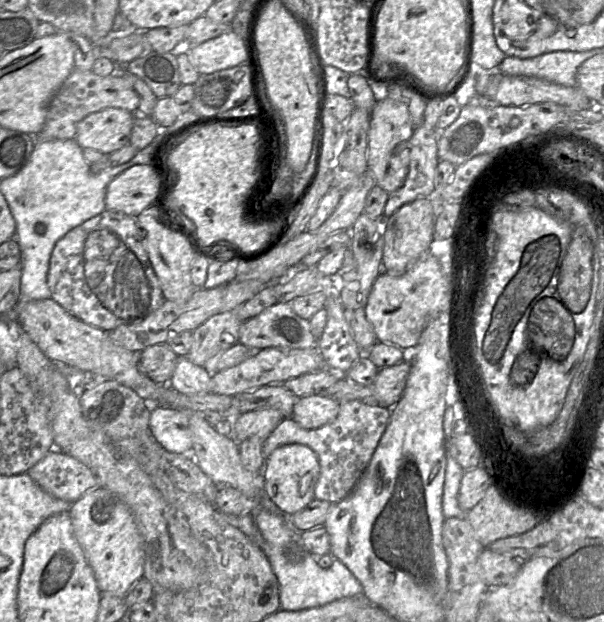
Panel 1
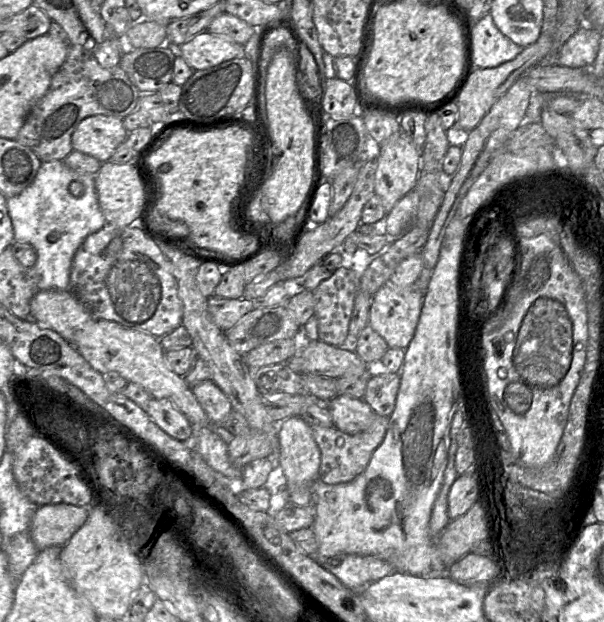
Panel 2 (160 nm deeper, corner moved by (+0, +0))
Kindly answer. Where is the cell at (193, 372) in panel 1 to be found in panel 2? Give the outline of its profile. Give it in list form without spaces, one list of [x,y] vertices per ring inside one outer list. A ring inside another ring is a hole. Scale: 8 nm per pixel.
[[[212,380],[195,385],[191,388],[191,391],[212,425],[221,424],[233,410],[229,399]]]

